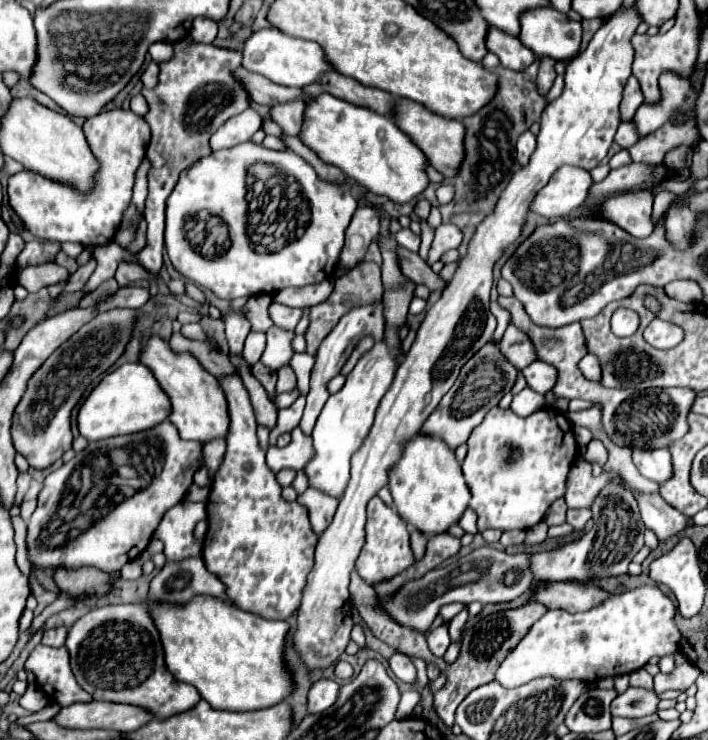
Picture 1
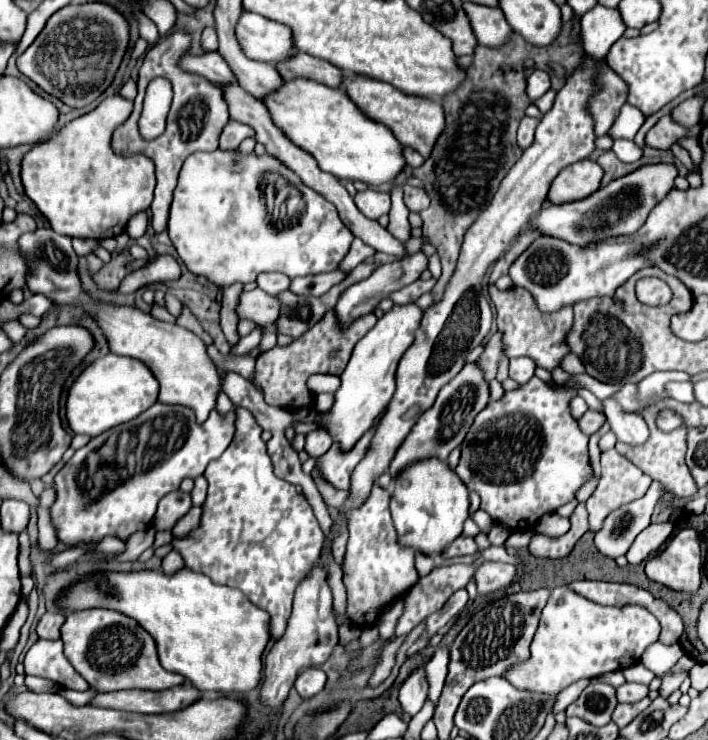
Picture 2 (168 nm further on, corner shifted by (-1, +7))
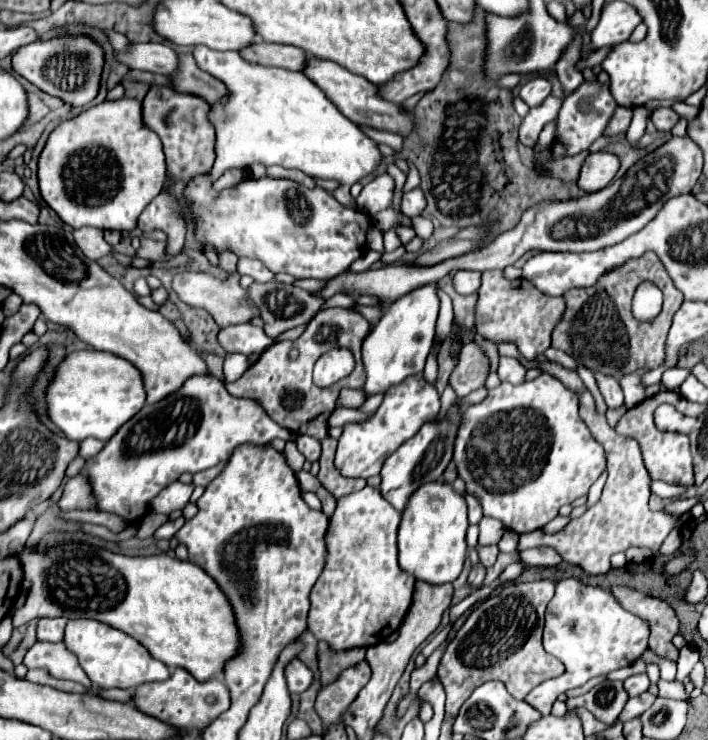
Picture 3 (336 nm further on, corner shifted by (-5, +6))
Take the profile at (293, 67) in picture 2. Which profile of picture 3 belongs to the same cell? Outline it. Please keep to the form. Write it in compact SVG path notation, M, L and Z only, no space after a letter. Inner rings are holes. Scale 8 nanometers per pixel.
M258 41L254 43L254 47L246 47L246 51L240 51L240 55L250 63L258 63L264 67L282 67L290 71L302 71L308 59L306 51L298 47L266 41Z

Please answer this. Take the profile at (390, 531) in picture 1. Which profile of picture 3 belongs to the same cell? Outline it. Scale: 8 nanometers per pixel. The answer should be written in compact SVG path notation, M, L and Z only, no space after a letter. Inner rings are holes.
M364 487L338 499L338 507L330 517L328 531L324 535L326 563L312 589L312 607L308 613L308 631L312 631L318 641L326 641L332 651L346 651L354 647L370 647L382 643L388 635L398 631L408 607L412 605L416 581L412 575L406 575L398 565L398 523L400 513L380 495L376 487Z

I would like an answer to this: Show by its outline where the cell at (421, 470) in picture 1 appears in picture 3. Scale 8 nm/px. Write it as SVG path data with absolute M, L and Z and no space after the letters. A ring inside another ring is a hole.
M426 483L408 501L398 529L398 563L414 579L444 585L458 579L466 559L466 501L446 483Z

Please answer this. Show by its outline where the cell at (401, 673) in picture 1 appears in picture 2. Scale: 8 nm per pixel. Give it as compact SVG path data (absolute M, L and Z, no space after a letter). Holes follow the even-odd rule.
M420 666L410 672L410 676L404 680L404 684L400 688L402 710L408 712L410 716L414 716L422 708L426 696L428 696L428 680L426 680L424 666Z

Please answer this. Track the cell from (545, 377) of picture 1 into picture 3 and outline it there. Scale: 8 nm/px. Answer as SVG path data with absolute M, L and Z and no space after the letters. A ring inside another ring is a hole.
M500 357L500 363L498 363L498 377L500 381L508 381L512 385L518 385L524 381L524 375L526 375L526 367L512 359L512 357Z

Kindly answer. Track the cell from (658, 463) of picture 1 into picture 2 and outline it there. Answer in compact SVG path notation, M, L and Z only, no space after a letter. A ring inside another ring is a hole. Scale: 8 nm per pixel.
M604 400L602 404L604 404L606 418L610 422L610 428L620 442L632 444L632 446L642 446L642 442L646 442L646 438L650 438L648 426L642 416L622 412L614 400Z

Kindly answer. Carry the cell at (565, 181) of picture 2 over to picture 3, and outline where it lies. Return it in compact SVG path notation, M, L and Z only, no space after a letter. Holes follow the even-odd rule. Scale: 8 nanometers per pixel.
M606 151L590 153L582 165L578 187L588 193L600 191L614 179L614 175L618 173L618 167L620 167L620 161L614 153L606 153Z

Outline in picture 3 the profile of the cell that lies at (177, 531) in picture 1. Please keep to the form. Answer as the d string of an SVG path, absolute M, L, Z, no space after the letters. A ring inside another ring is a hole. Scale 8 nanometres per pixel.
M180 481L170 483L168 487L164 487L152 501L150 501L150 509L156 513L166 513L170 515L176 509L184 509L184 505L190 501L190 495L194 491L194 483L186 485Z

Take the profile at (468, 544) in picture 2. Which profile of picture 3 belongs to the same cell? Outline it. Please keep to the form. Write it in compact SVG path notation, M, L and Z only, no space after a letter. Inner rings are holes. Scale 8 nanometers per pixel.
M490 545L490 547L480 547L478 549L478 555L480 555L480 561L484 567L492 567L496 563L496 555L498 555L498 547L496 545Z

